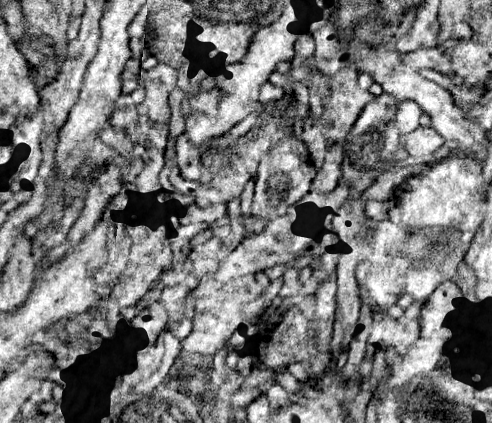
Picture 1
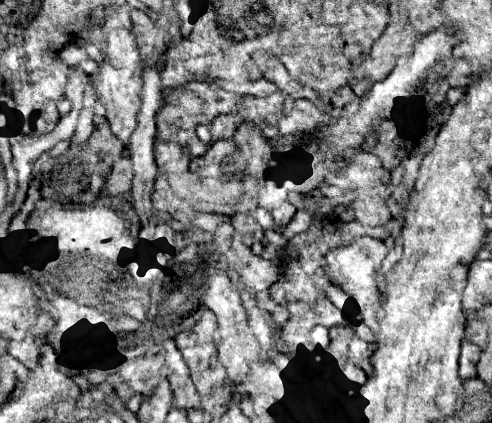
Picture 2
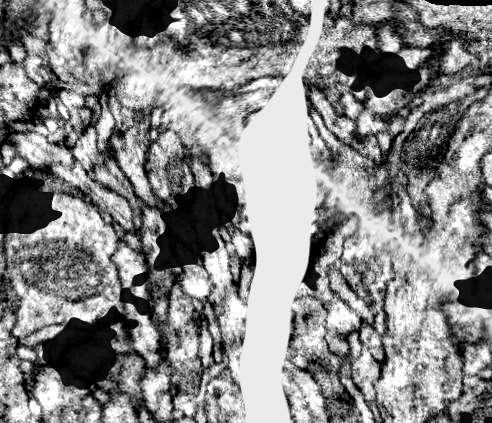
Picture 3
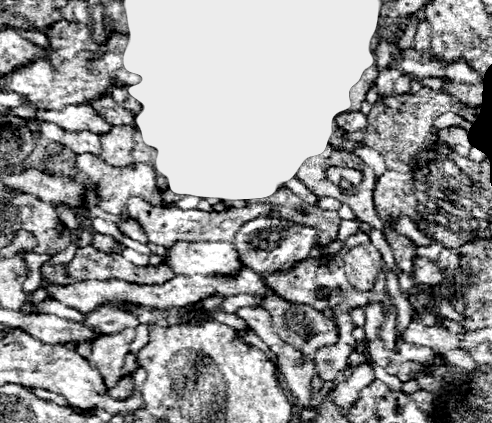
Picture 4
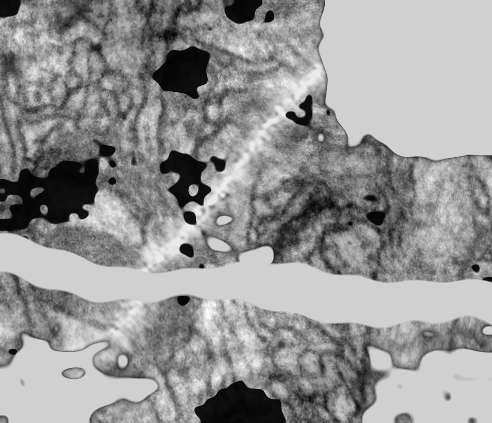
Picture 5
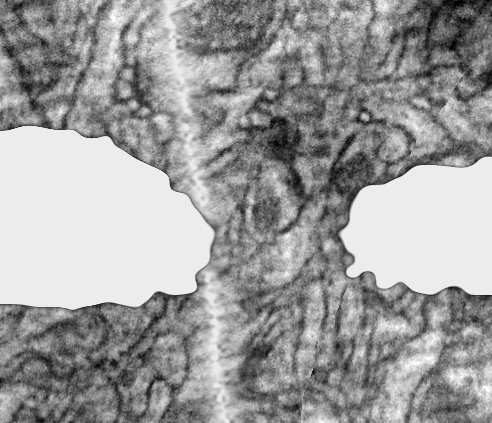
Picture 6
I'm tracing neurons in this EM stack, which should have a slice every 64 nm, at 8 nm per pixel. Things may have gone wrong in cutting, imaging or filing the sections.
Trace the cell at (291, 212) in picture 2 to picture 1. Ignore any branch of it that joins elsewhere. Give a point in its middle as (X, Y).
(188, 158)

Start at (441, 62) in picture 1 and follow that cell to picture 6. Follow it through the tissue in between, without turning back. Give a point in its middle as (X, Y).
(404, 90)

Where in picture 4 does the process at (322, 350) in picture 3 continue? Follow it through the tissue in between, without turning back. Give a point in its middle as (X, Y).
(113, 186)

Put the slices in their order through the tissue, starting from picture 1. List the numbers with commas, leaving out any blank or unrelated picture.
1, 6, 4, 3, 5, 2

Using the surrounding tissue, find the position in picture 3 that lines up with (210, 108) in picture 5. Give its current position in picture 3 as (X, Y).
(153, 119)

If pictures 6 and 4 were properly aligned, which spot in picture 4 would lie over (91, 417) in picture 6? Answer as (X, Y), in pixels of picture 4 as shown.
(58, 76)

